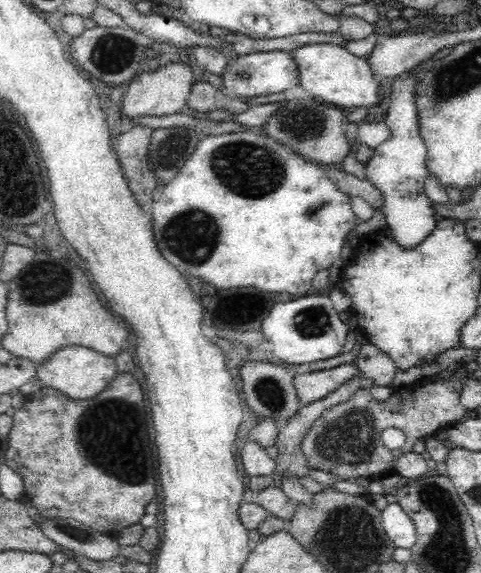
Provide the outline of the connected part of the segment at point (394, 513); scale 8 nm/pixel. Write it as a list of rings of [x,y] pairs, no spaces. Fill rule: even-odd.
[[[389,504],[382,510],[382,523],[396,548],[411,548],[417,542],[416,526],[399,504]]]

